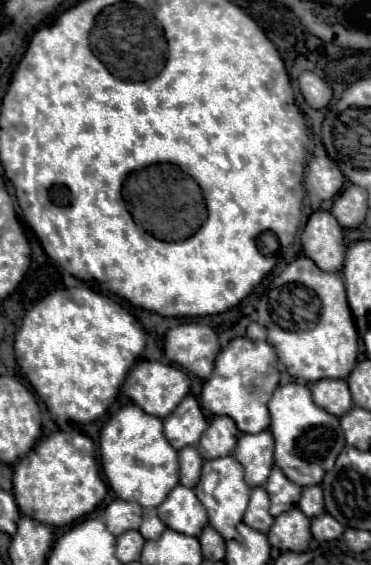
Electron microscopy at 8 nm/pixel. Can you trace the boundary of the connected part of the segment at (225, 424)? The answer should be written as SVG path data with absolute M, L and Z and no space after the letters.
M216 416L206 428L206 432L202 434L200 442L196 444L196 450L204 460L228 456L236 448L238 436L240 432L236 430L236 424L232 422L232 418Z

